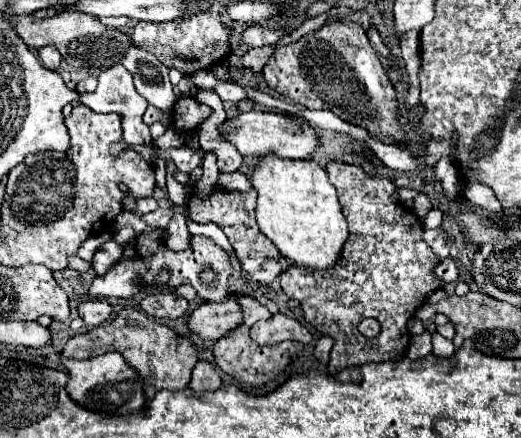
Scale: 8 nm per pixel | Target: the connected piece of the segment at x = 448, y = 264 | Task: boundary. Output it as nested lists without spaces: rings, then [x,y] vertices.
[[[444,260],[444,262],[440,262],[440,264],[434,268],[434,276],[440,278],[440,280],[444,282],[444,286],[456,282],[456,278],[458,278],[456,262],[454,262],[454,260]]]

